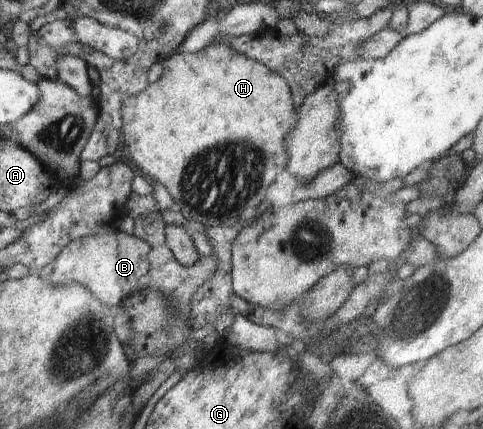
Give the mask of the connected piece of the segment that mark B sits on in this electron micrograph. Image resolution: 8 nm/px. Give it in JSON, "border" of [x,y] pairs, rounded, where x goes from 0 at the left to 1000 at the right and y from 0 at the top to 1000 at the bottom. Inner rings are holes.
{"border":[[[238,524],[215,545],[182,548],[143,564],[114,601],[112,627],[99,648],[112,662],[145,657],[176,667],[203,699],[240,713],[269,692],[288,660],[304,650],[311,571],[282,548],[265,548]]]}

